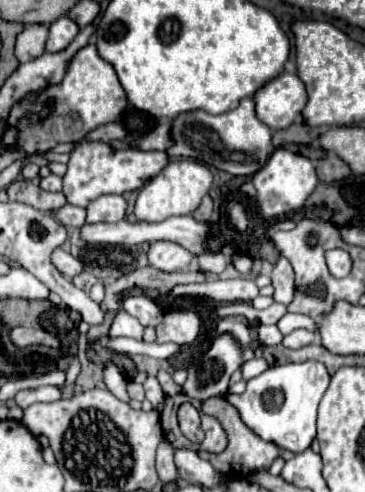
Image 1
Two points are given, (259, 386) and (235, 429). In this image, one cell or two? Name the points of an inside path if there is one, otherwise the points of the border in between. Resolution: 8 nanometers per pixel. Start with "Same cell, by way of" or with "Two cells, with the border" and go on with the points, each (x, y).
Two cells, with the border (230, 403), (238, 409), (242, 421), (258, 437), (261, 437), (264, 441), (275, 443), (282, 450)

